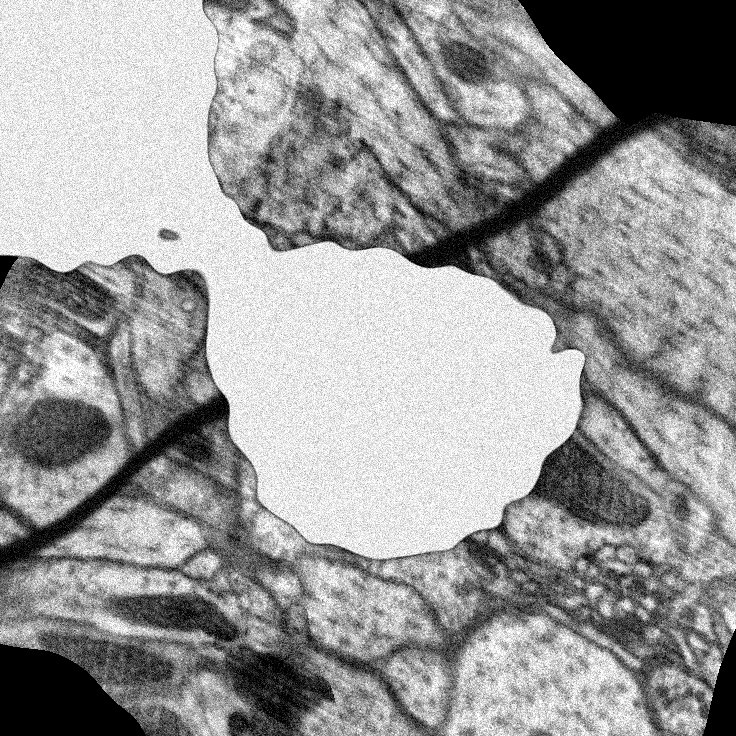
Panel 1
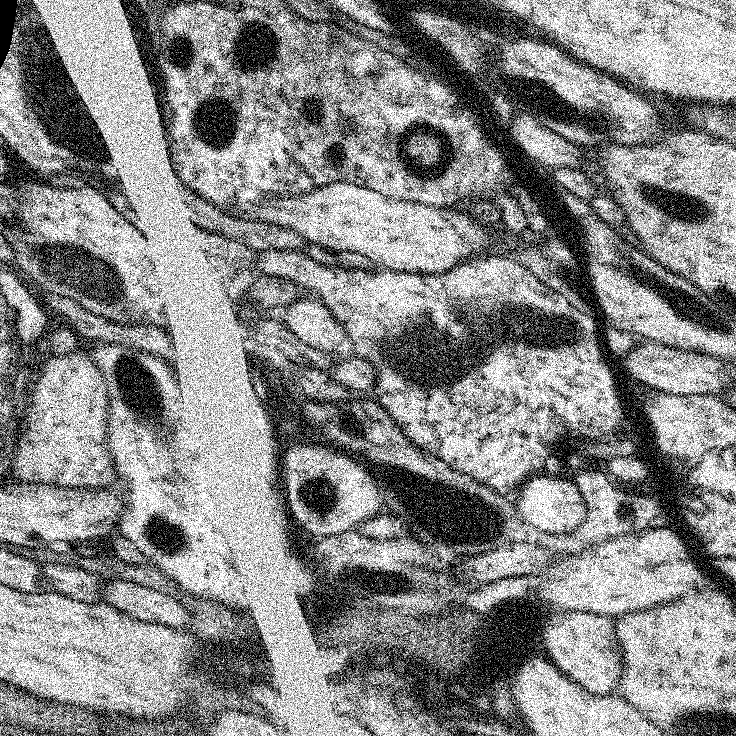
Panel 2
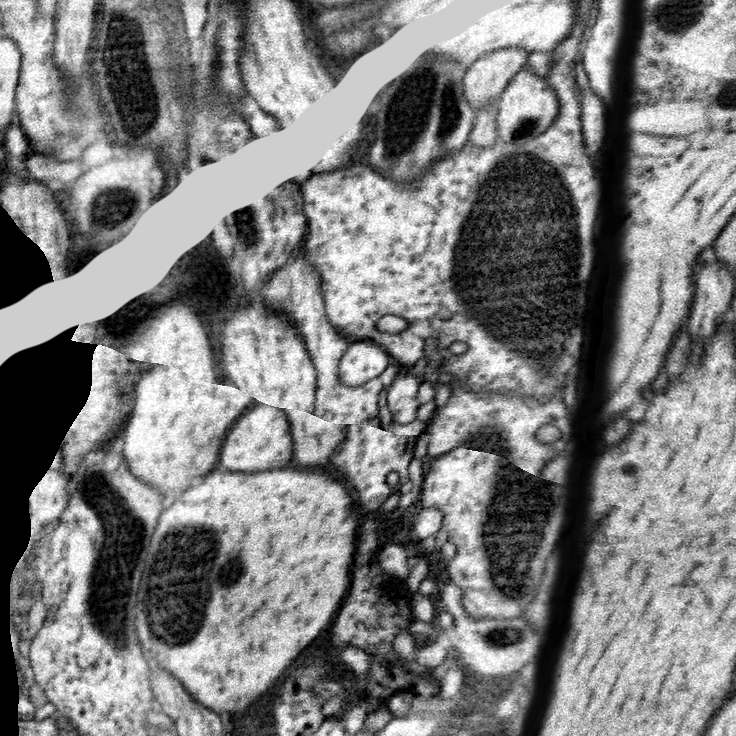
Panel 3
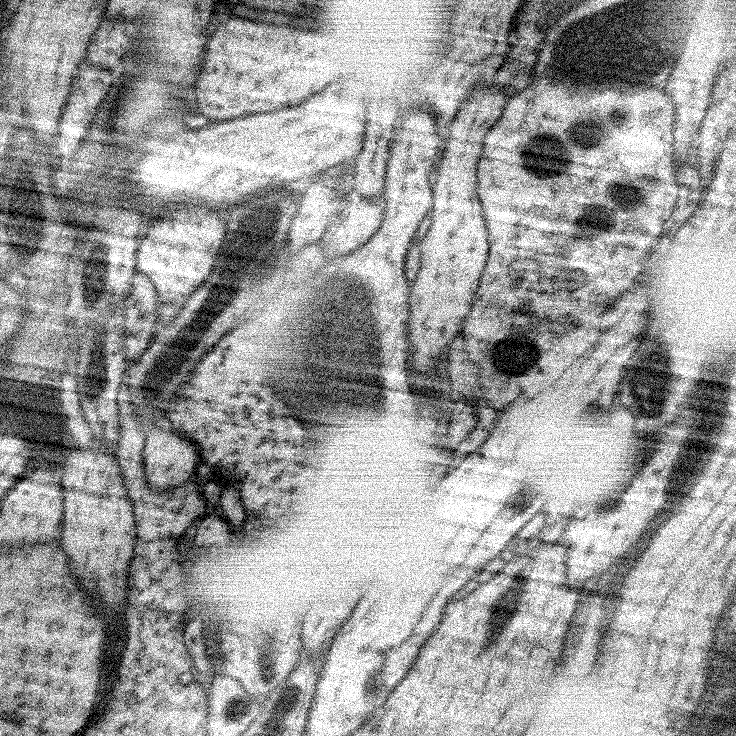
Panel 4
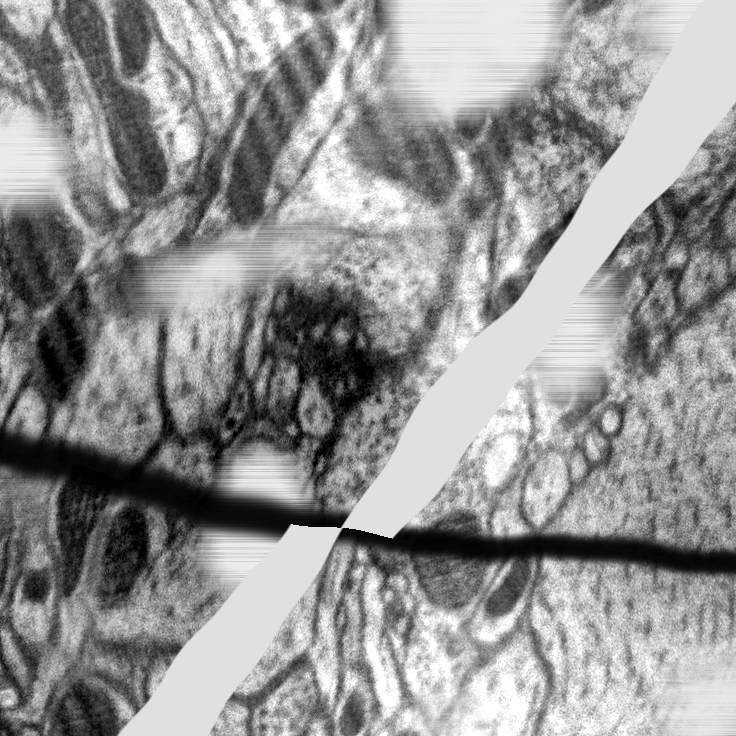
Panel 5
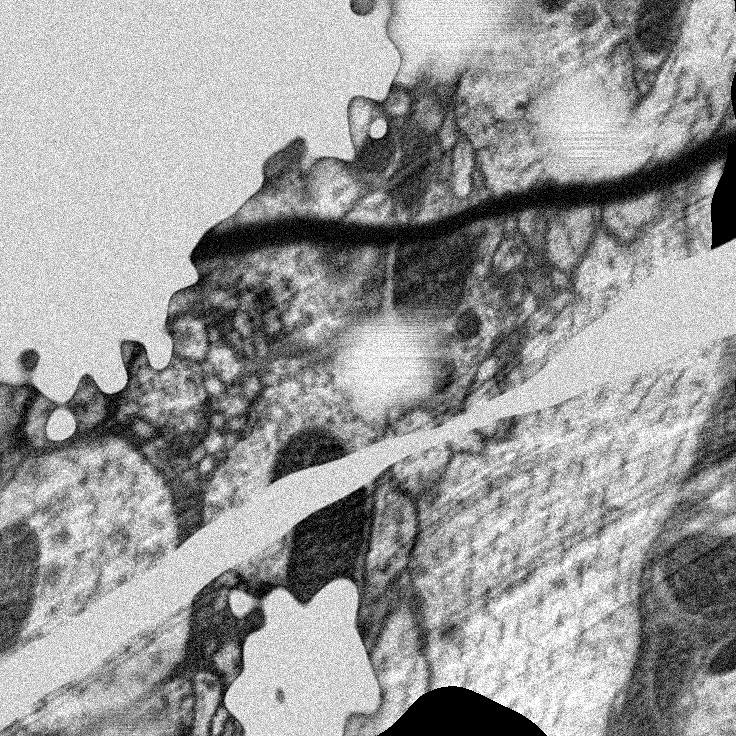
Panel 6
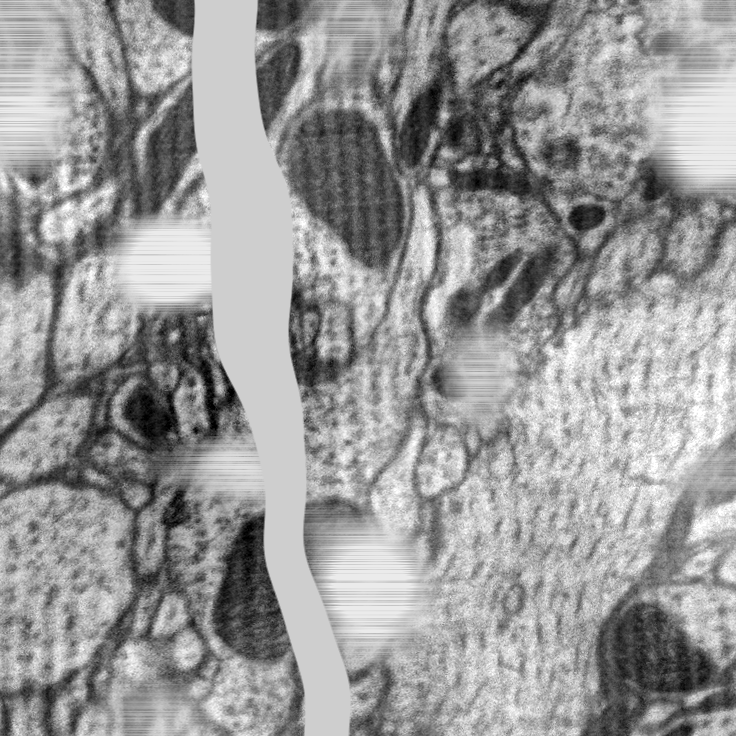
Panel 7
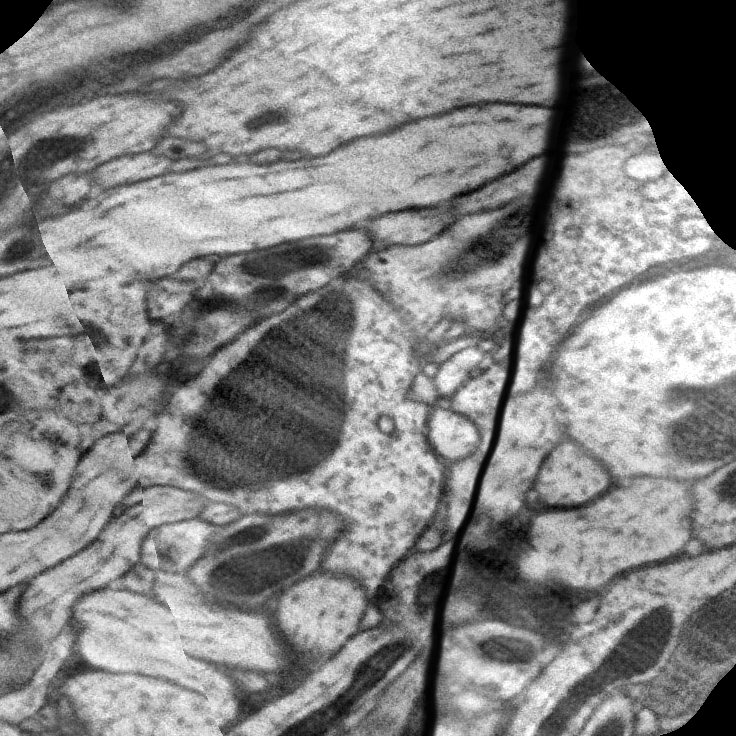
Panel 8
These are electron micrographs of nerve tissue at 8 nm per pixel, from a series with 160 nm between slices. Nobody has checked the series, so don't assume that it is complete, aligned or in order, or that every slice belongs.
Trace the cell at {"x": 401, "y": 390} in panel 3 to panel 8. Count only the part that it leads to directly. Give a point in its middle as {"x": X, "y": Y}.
{"x": 452, "y": 372}

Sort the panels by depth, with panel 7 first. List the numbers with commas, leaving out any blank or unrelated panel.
7, 5, 6, 1, 3, 8, 4, 2

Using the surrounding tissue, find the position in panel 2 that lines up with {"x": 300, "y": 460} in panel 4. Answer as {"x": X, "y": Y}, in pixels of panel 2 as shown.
{"x": 528, "y": 370}

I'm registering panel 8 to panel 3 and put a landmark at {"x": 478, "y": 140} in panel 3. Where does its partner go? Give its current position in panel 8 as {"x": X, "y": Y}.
{"x": 207, "y": 521}

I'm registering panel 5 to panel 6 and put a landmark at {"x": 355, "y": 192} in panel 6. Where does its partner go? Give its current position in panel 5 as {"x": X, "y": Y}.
{"x": 441, "y": 170}

